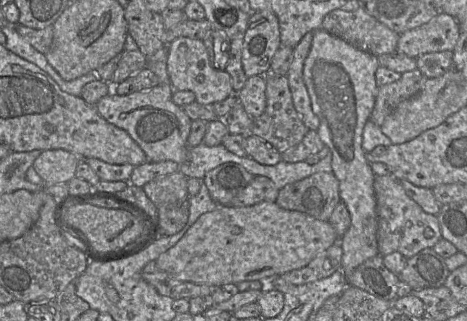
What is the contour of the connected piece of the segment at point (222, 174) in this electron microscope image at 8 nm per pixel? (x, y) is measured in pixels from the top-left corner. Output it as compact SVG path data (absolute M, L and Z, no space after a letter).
M227 162L207 172L203 183L211 198L218 205L230 205L230 201L246 187L255 176L237 163Z

